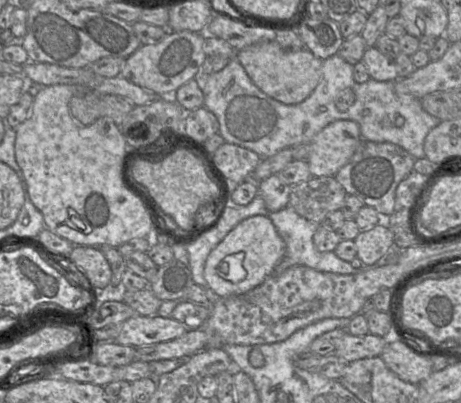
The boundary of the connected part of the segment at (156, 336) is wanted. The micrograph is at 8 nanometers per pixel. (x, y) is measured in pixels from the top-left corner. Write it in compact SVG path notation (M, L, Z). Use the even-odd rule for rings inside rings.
M136 315L123 323L114 341L121 345L140 347L173 340L186 331L182 323L171 317Z

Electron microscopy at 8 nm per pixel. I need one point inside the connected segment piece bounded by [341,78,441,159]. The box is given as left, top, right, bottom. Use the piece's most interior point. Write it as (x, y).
(376, 105)

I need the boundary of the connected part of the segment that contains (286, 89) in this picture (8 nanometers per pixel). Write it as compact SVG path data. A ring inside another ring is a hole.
M260 41L236 52L235 57L253 83L269 97L286 105L304 101L316 88L323 61L304 48L284 49L274 41Z

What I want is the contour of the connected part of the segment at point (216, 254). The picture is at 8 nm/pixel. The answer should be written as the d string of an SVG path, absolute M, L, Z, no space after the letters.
M254 215L238 223L224 239L209 253L204 278L218 296L239 295L259 286L272 274L284 257L286 250L283 239L273 222L262 215Z

